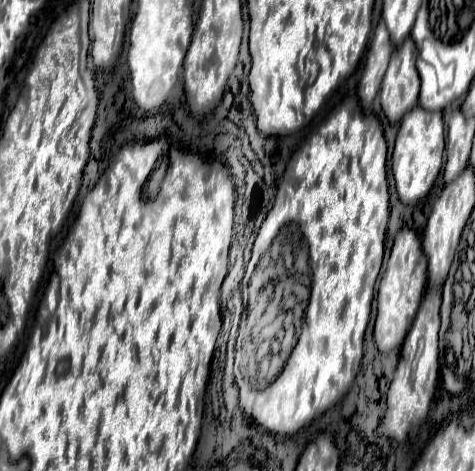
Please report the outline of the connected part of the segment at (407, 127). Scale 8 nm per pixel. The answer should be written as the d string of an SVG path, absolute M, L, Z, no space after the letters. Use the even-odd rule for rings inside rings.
M417 105L415 109L411 109L411 113L407 113L407 117L403 117L393 149L391 171L395 177L399 199L403 203L417 203L429 193L441 171L443 151L445 151L445 127L441 115L429 113Z

